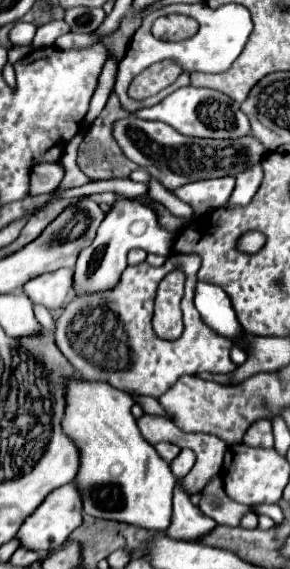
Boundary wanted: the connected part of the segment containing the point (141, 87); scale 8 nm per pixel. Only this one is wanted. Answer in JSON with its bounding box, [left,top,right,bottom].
[130,62,180,98]

